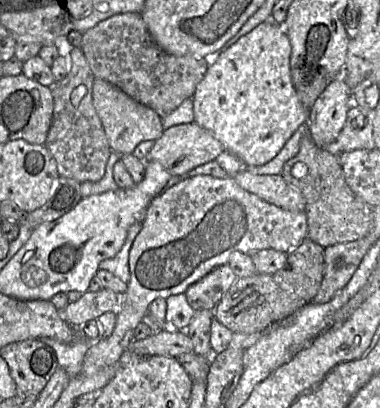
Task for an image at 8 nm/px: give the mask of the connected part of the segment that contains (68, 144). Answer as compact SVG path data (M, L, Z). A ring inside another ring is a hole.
M73 47L68 58L68 73L51 87L53 119L44 146L57 164L59 176L79 183L102 179L112 152L102 122L93 105L95 76L80 47Z

